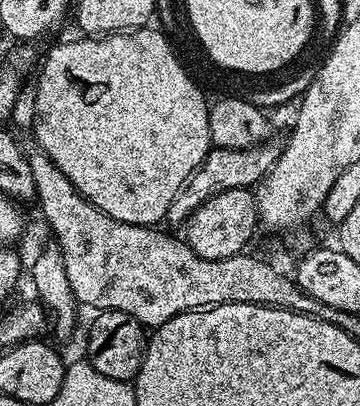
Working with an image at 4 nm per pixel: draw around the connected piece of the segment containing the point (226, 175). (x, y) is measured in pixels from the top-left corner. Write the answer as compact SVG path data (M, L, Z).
M269 139L249 149L217 149L215 147L209 149L206 159L202 159L200 166L191 173L188 181L178 191L178 195L174 195L167 220L173 221L177 227L183 226L192 212L202 207L202 203L206 203L206 199L227 189L252 189L259 185L260 180L276 165L281 151L284 150L285 142L276 140Z

